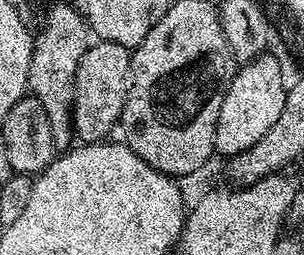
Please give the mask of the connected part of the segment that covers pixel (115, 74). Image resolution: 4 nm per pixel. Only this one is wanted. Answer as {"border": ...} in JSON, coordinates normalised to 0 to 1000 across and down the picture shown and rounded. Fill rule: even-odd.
{"border":[[[339,161],[306,165],[293,180],[257,255],[237,400],[237,506],[266,565],[352,549],[365,533],[355,525],[385,510],[431,322],[434,220],[424,188]]]}

